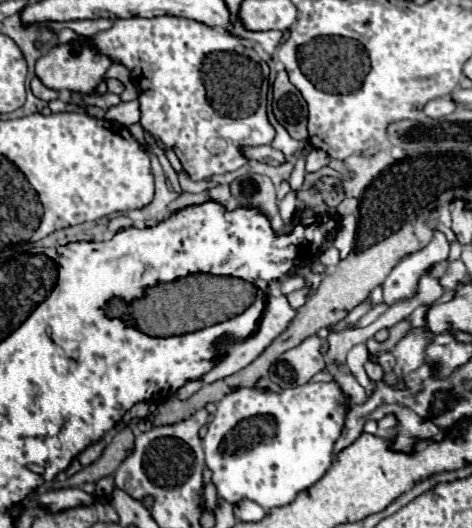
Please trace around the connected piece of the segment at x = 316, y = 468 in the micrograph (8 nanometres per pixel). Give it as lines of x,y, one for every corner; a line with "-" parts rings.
319,381
319,383
305,383
303,387
293,387
293,389
283,389
281,393
273,393
273,391
263,391
263,389
235,389
229,395
225,395
219,403
217,403
217,411
207,427
207,435
203,437
203,451
205,451
205,467
213,473
211,481
217,487
217,497
235,505
243,499
255,501
259,503
263,509
273,509
273,507
281,507
287,505
295,499
295,495
303,489
309,489
311,485
315,485
331,467
333,463
333,443
337,441
337,437
341,435
341,429
345,425
345,415
347,415
349,403
341,391
341,387
335,381

